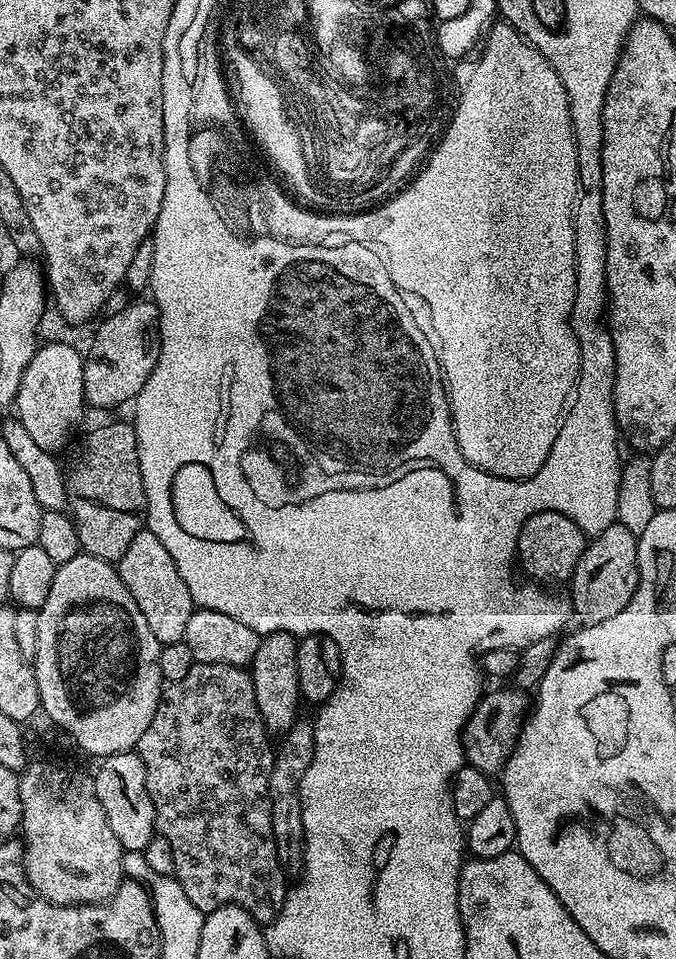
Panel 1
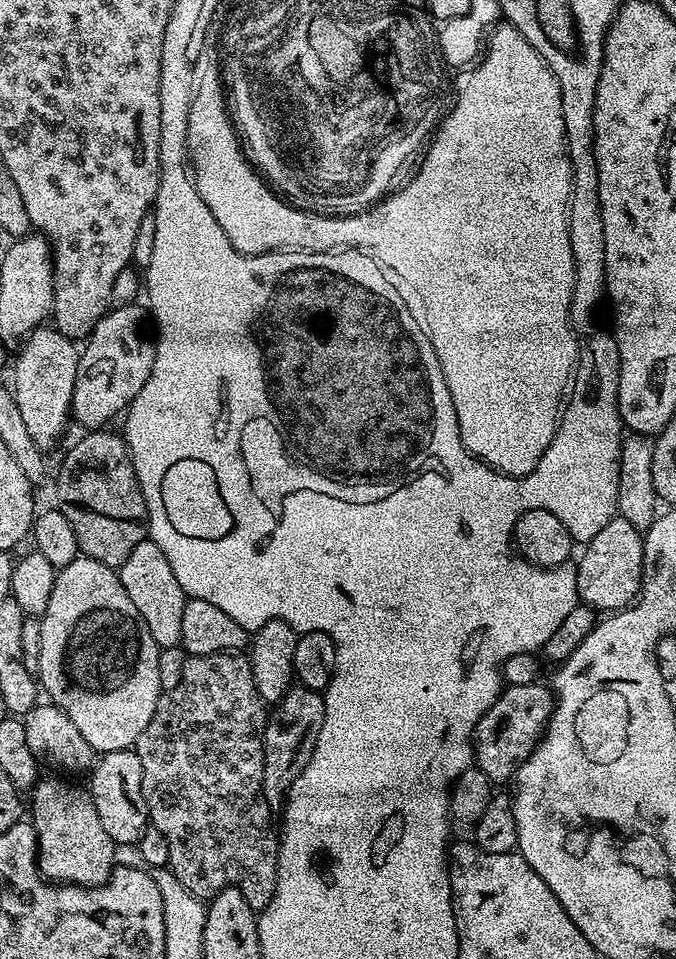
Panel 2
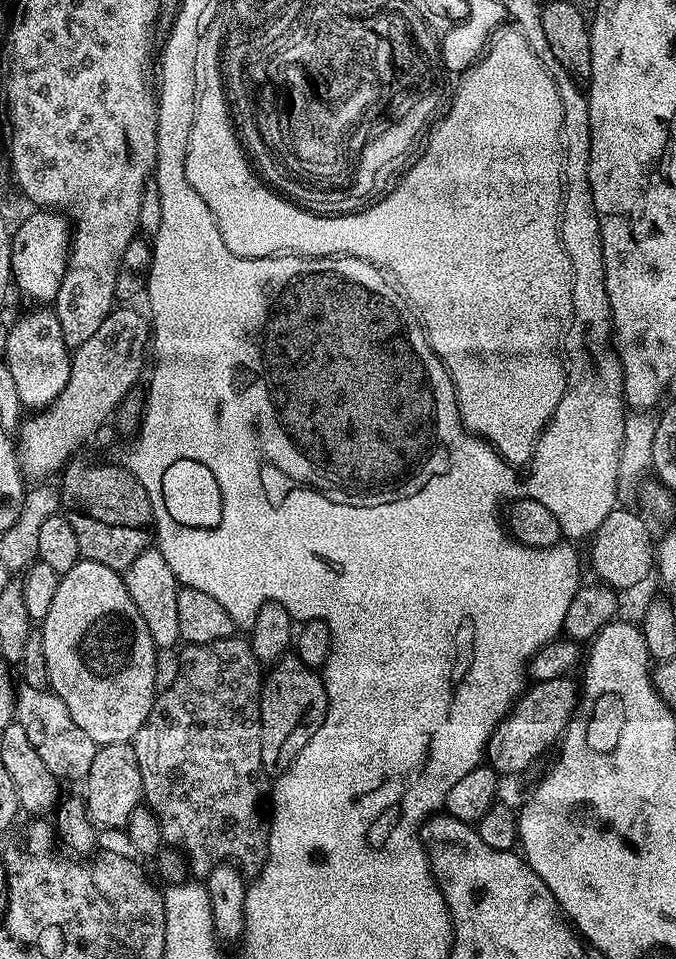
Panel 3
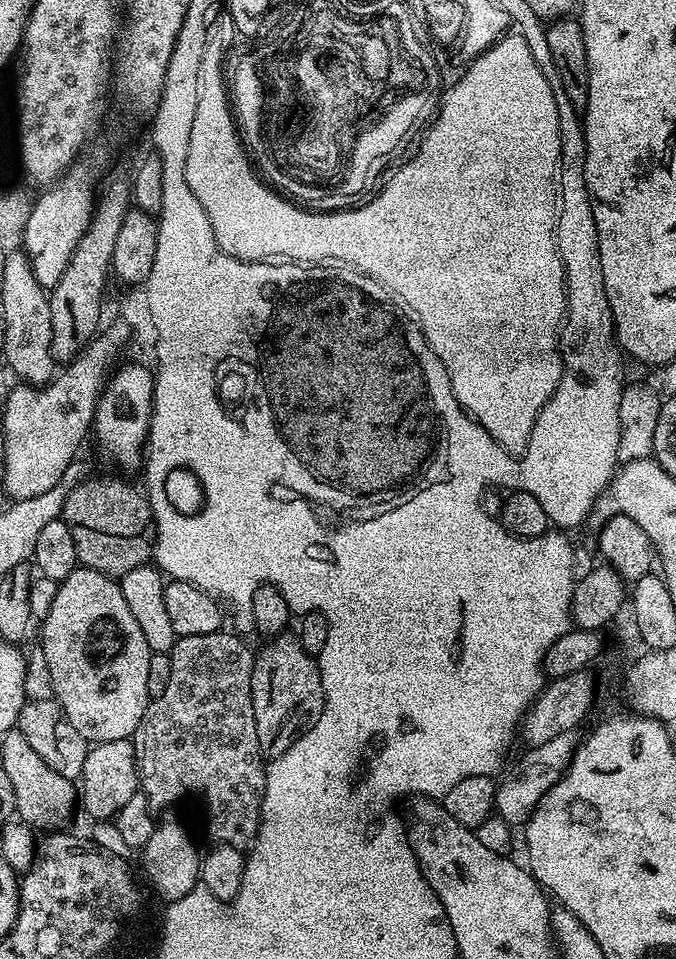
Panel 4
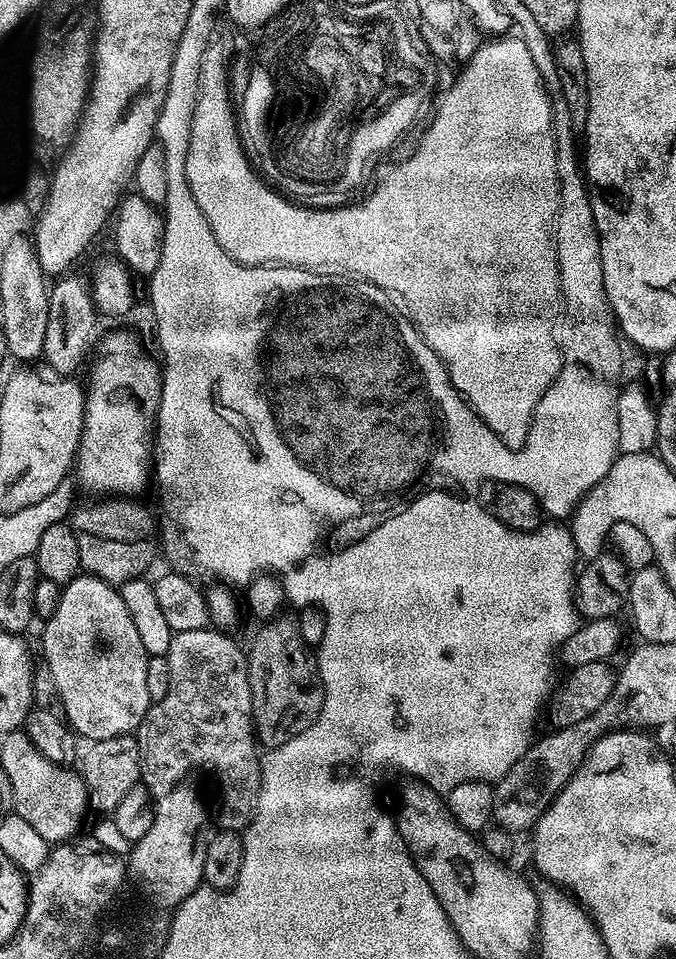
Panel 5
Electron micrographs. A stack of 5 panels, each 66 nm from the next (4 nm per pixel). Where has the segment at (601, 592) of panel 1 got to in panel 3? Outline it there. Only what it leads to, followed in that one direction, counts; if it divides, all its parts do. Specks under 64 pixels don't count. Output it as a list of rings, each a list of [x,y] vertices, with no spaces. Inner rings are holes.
[[[617,506],[606,516],[606,519],[595,533],[593,533],[592,543],[592,566],[597,574],[595,576],[601,583],[605,583],[608,587],[622,592],[628,588],[632,588],[642,583],[654,570],[656,546],[654,536],[650,534],[650,530],[645,520],[634,513],[633,509]]]

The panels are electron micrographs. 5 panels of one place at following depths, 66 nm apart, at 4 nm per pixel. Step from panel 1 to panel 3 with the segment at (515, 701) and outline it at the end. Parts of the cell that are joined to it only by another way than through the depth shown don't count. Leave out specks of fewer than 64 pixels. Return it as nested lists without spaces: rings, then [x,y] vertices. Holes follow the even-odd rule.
[[[568,676],[550,678],[550,682],[537,680],[531,686],[525,687],[513,704],[512,711],[500,721],[500,727],[496,729],[492,743],[488,745],[487,763],[504,778],[526,771],[532,760],[538,759],[551,744],[553,747],[564,735],[577,699],[577,681],[575,684]]]

